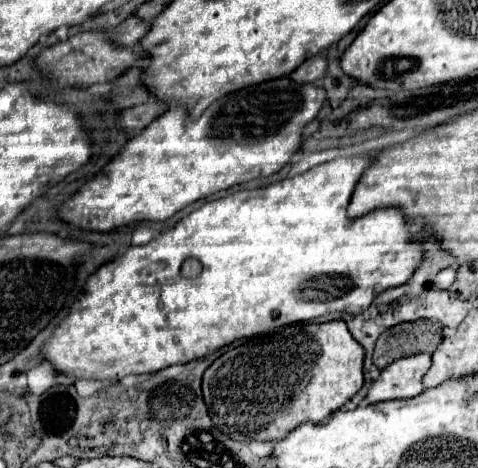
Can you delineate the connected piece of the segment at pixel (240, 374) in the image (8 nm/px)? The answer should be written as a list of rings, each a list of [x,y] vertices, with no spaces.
[[[333,320],[327,324],[293,324],[293,326],[285,326],[281,330],[275,330],[271,334],[261,334],[255,338],[249,338],[247,342],[243,342],[241,346],[235,346],[231,350],[227,350],[225,354],[221,354],[203,374],[203,398],[209,410],[209,416],[215,424],[215,428],[219,432],[223,432],[225,436],[233,438],[233,440],[241,440],[241,442],[251,442],[251,440],[281,440],[283,436],[287,436],[293,428],[297,428],[303,422],[323,422],[327,416],[331,416],[337,408],[341,408],[347,400],[351,400],[359,388],[363,386],[363,358],[365,352],[363,348],[353,340],[353,336],[349,334],[347,326],[343,320]]]

